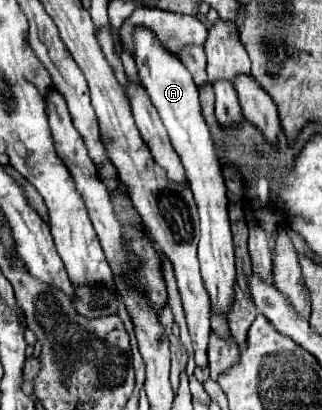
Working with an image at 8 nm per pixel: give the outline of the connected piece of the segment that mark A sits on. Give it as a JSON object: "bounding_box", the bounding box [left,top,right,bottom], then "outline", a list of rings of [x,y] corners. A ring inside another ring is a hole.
{"bounding_box":[133,27,235,317],"outline":[[[137,27],[133,37],[135,37],[135,53],[137,53],[135,63],[139,69],[141,83],[147,89],[147,95],[153,107],[157,109],[163,125],[167,127],[173,149],[181,157],[189,187],[199,207],[199,217],[201,217],[199,263],[201,263],[201,277],[205,283],[205,289],[211,297],[213,309],[221,311],[227,317],[227,311],[233,303],[233,283],[235,283],[235,255],[233,255],[233,239],[231,239],[231,227],[229,227],[229,215],[227,215],[229,201],[227,201],[227,189],[225,189],[225,179],[217,159],[217,151],[209,135],[207,123],[201,115],[199,91],[189,71],[185,71],[185,65],[175,55],[165,51],[151,31],[147,31],[145,27]]]}

